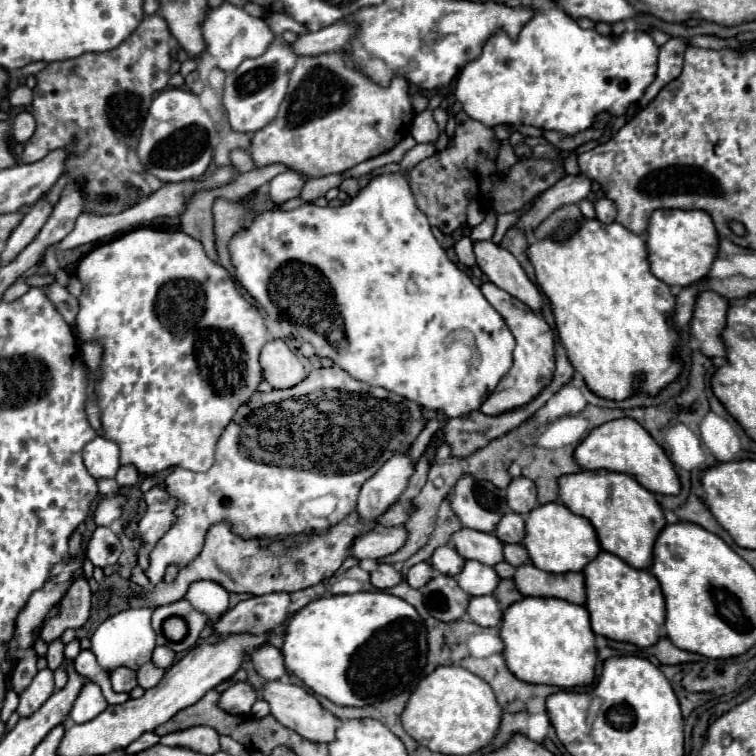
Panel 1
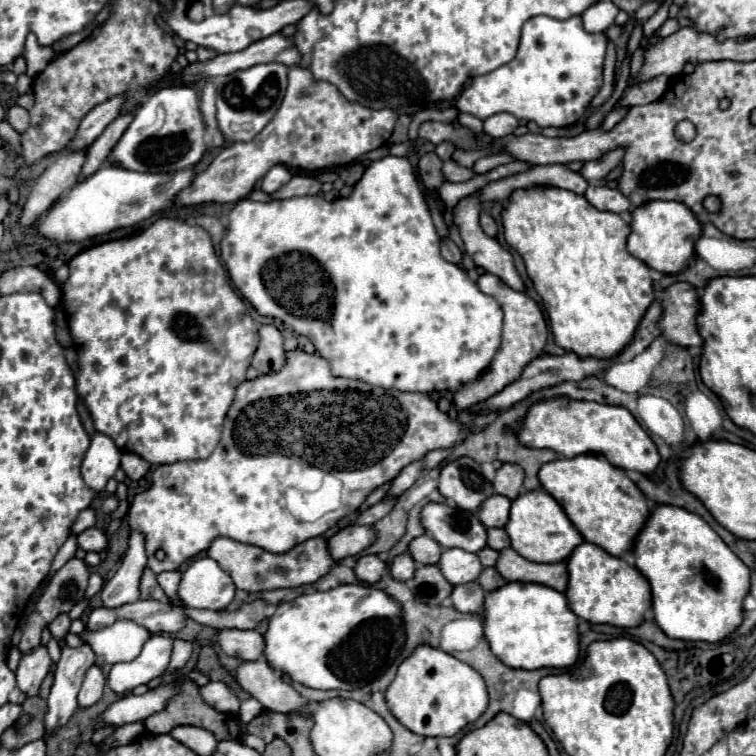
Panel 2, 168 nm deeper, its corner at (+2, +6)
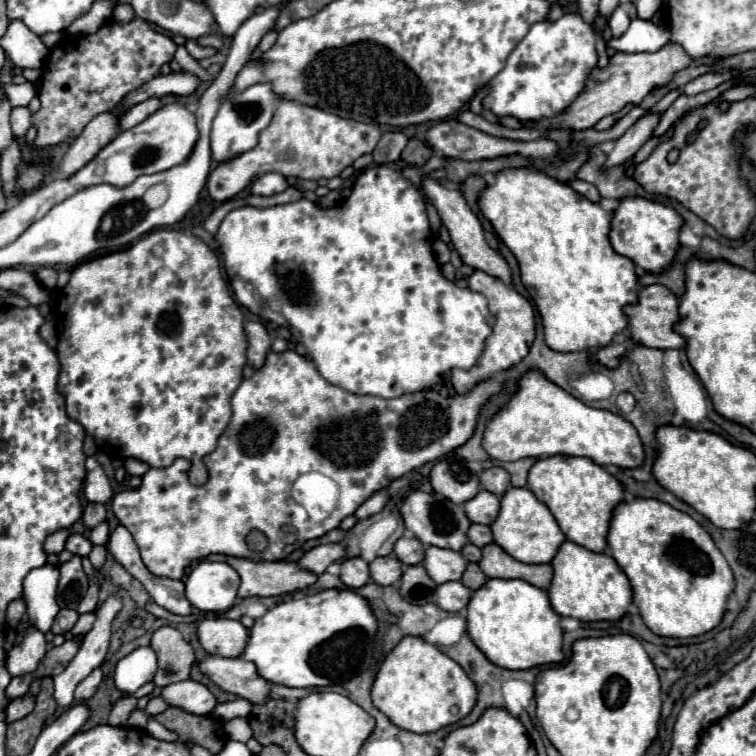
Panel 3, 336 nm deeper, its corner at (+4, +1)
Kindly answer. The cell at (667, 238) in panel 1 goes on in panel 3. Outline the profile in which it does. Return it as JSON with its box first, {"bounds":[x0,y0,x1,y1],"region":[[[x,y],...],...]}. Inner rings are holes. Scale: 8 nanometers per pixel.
{"bounds":[609,198,685,274],"region":[[[625,198],[625,202],[619,202],[619,208],[615,210],[609,240],[617,254],[631,258],[635,266],[643,268],[645,272],[659,274],[673,262],[677,254],[679,232],[683,224],[685,222],[681,214],[671,206],[645,198]]]}

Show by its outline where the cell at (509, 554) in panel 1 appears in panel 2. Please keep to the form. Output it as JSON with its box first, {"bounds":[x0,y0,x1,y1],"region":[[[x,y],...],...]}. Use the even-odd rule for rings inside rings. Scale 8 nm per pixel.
{"bounds":[487,529,509,551],"region":[[[487,529],[487,545],[495,551],[501,551],[505,547],[509,547],[509,537],[505,533],[505,529]]]}

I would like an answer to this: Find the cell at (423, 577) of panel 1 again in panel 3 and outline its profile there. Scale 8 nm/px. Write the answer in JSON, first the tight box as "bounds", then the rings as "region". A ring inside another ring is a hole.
{"bounds":[369,554,403,586],"region":[[[393,554],[385,556],[385,558],[375,558],[369,564],[369,568],[371,568],[371,578],[379,586],[393,586],[403,576],[403,564]]]}

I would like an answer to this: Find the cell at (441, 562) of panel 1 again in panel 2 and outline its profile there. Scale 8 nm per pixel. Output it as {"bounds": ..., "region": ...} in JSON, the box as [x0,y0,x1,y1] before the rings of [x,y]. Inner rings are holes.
{"bounds":[409,535,441,565],"region":[[[421,535],[421,537],[415,537],[409,543],[409,553],[415,559],[415,563],[435,565],[439,561],[439,557],[441,557],[441,545],[433,537]]]}

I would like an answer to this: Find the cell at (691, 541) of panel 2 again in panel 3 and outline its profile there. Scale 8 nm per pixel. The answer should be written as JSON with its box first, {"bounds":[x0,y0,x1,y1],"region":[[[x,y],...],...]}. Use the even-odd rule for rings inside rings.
{"bounds":[607,498,733,638],"region":[[[635,498],[633,502],[621,502],[611,518],[607,536],[611,556],[619,568],[627,574],[633,586],[633,602],[637,604],[647,628],[665,638],[693,638],[717,628],[727,610],[727,598],[733,592],[733,570],[717,550],[707,530],[695,522],[689,514],[671,508],[659,500]]]}

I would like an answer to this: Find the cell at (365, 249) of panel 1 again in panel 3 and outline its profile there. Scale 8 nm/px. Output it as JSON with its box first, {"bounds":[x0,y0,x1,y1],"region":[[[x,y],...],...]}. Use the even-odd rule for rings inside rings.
{"bounds":[215,166,495,398],"region":[[[373,166],[373,168],[363,170],[353,186],[351,196],[335,208],[321,208],[307,198],[301,198],[291,204],[273,206],[273,208],[255,208],[255,206],[235,208],[223,218],[215,238],[219,244],[221,262],[226,276],[229,276],[230,287],[237,303],[264,320],[288,328],[299,342],[305,344],[319,374],[329,384],[349,390],[353,394],[399,398],[401,394],[431,390],[435,384],[447,380],[453,368],[461,368],[461,370],[473,368],[485,350],[485,340],[489,338],[493,330],[495,316],[489,312],[487,298],[469,288],[459,288],[455,282],[447,280],[441,274],[441,268],[435,262],[435,256],[431,250],[431,228],[429,228],[427,212],[425,212],[425,202],[419,190],[399,170],[389,168],[389,166]]]}

